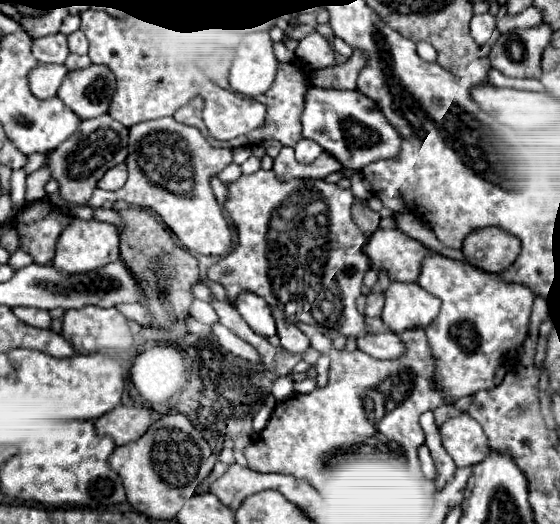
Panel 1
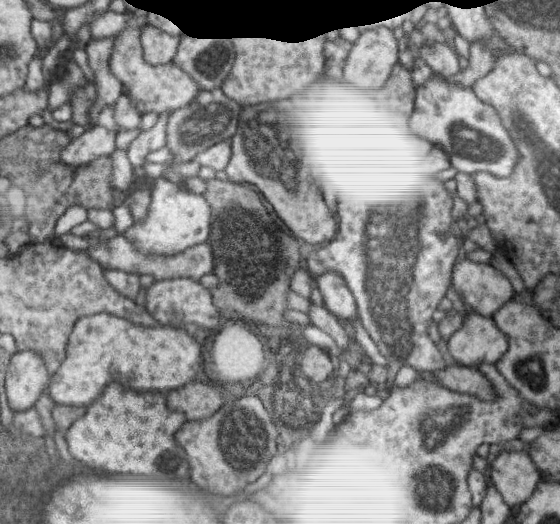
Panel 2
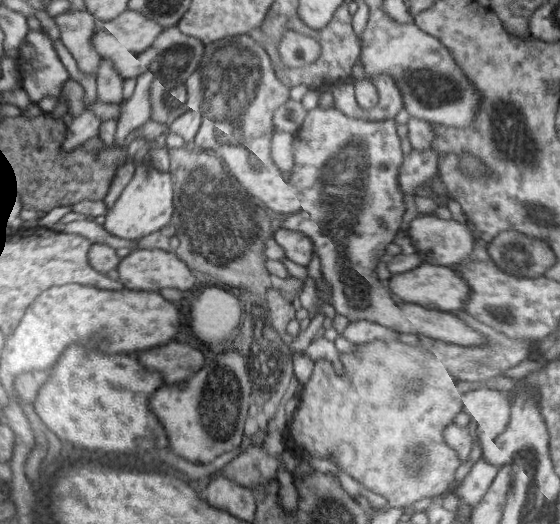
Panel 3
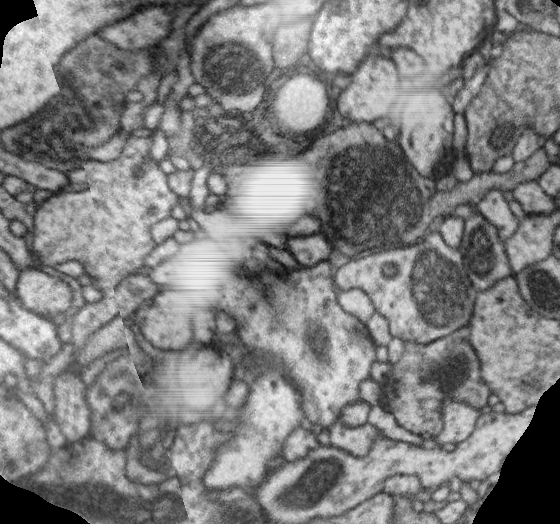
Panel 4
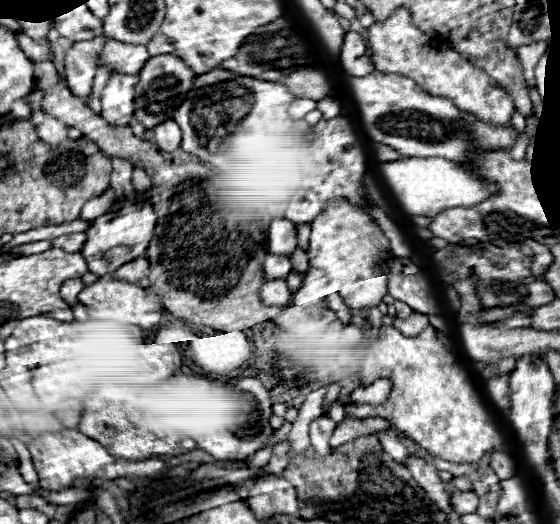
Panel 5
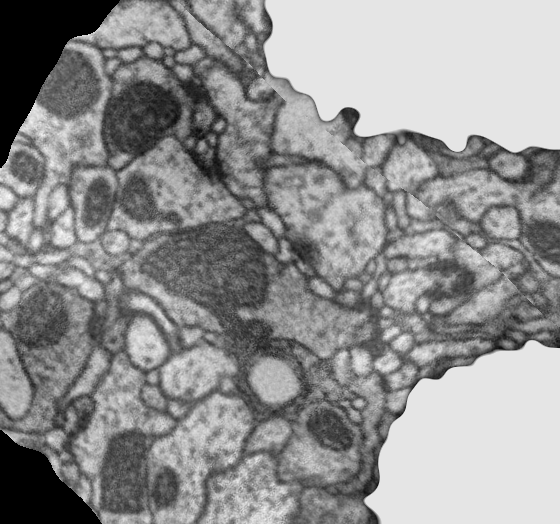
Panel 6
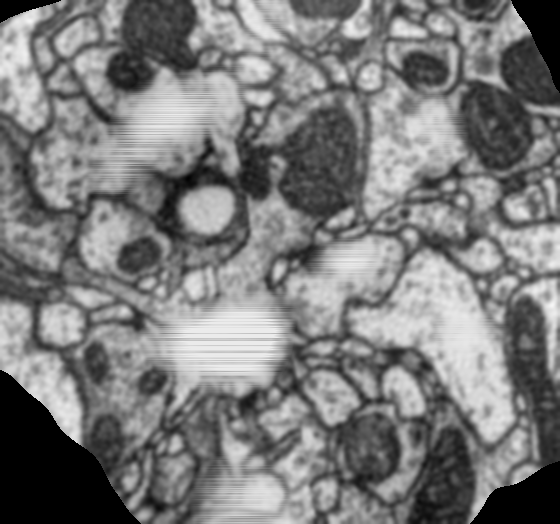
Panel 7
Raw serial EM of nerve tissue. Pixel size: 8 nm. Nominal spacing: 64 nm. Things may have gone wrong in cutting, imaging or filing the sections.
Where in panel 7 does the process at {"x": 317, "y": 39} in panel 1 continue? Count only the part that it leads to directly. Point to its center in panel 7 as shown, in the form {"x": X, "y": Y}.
{"x": 547, "y": 247}

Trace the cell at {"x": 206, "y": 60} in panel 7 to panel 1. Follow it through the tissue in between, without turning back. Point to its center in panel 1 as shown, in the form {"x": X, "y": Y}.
{"x": 36, "y": 318}

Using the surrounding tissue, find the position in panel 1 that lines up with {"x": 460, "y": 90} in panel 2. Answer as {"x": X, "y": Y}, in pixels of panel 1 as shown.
{"x": 345, "y": 85}

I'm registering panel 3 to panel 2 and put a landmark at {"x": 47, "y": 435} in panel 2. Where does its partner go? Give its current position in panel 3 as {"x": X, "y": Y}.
{"x": 19, "y": 407}

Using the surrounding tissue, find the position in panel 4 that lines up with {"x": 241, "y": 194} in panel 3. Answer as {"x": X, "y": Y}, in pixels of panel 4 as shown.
{"x": 377, "y": 241}

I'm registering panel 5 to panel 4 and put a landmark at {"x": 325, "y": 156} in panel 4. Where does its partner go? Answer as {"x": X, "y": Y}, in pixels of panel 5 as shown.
{"x": 203, "y": 308}

